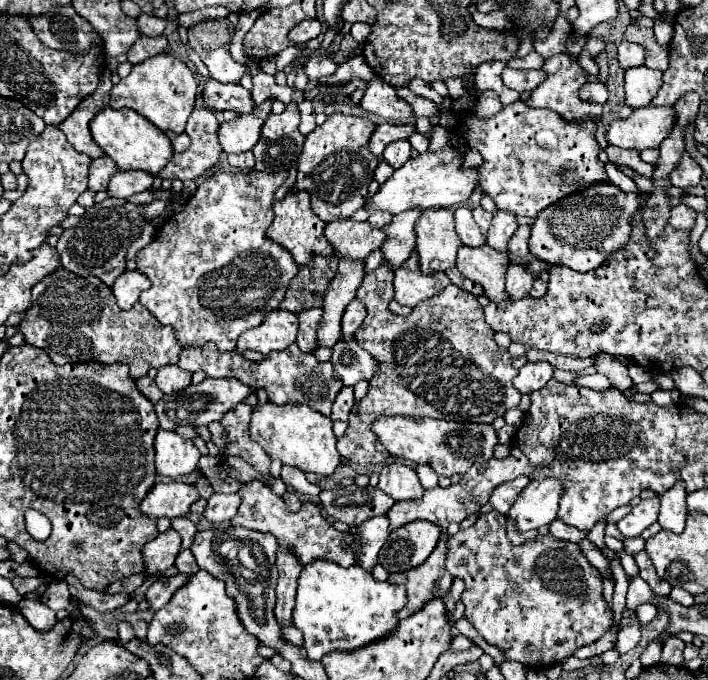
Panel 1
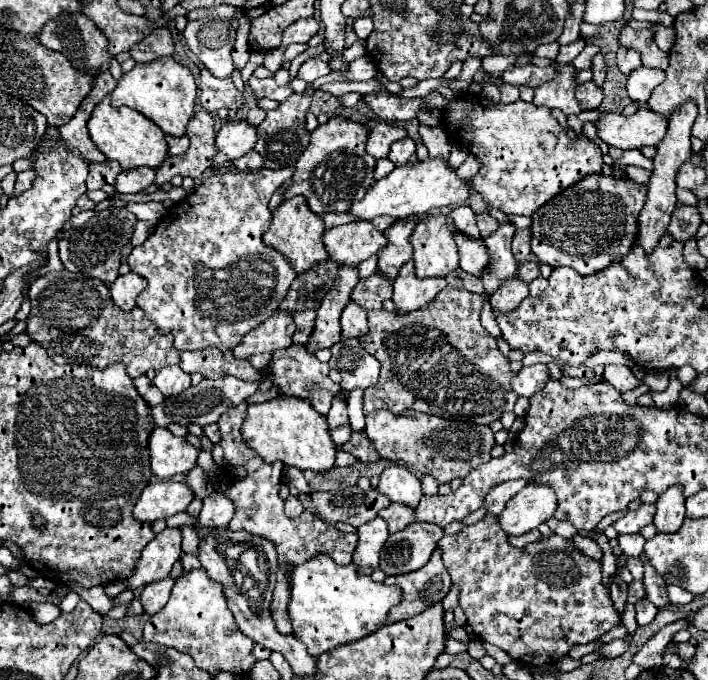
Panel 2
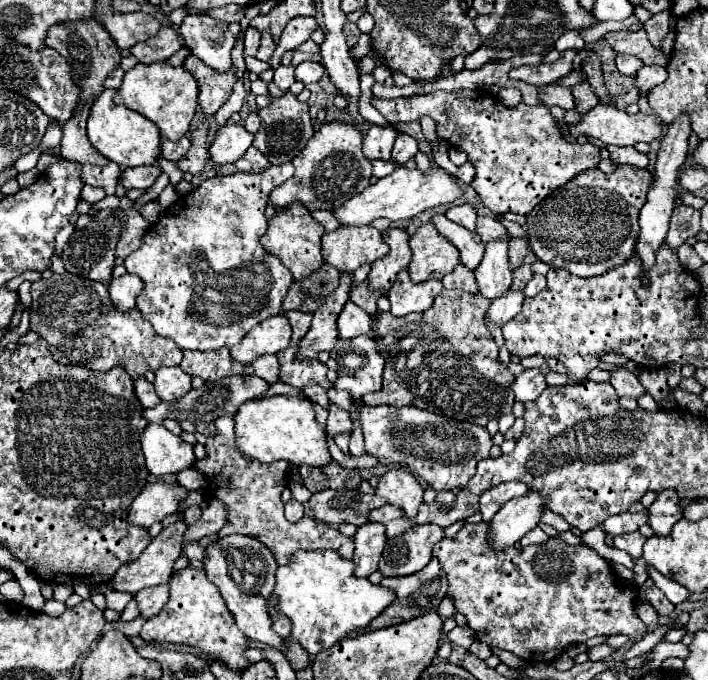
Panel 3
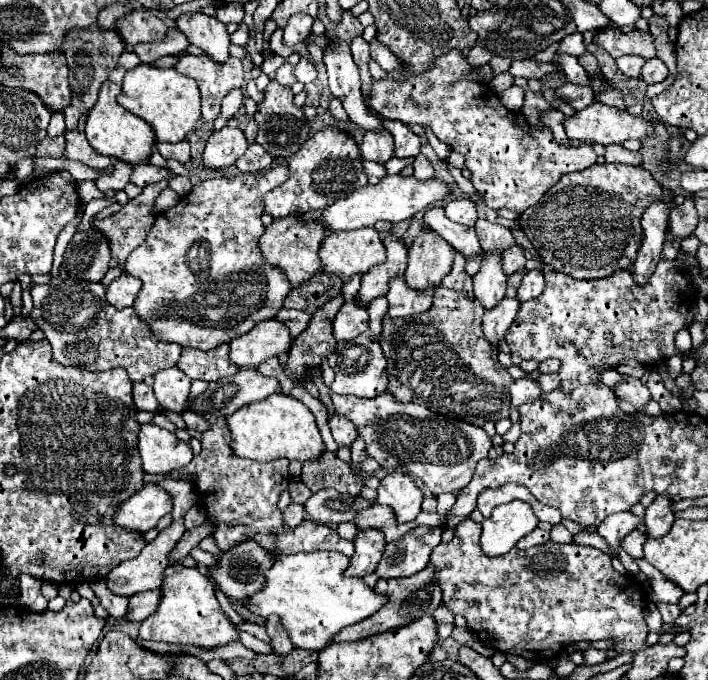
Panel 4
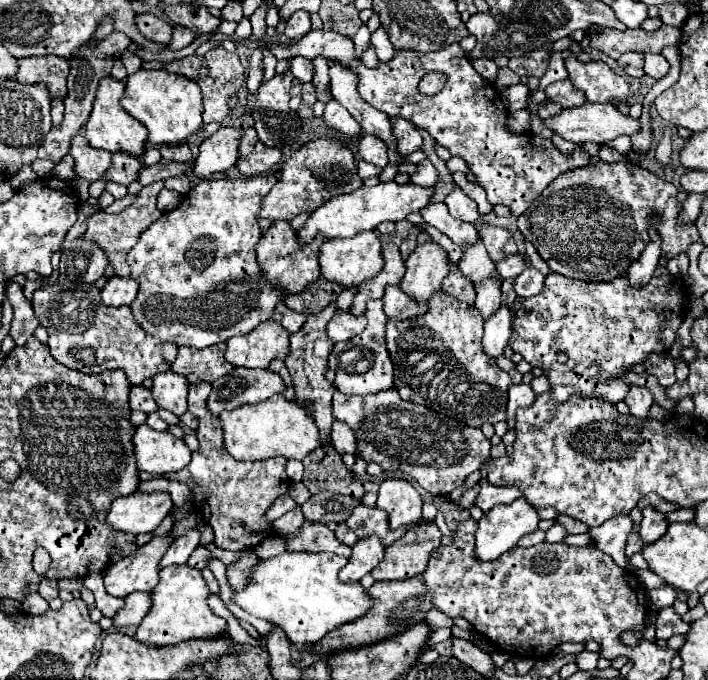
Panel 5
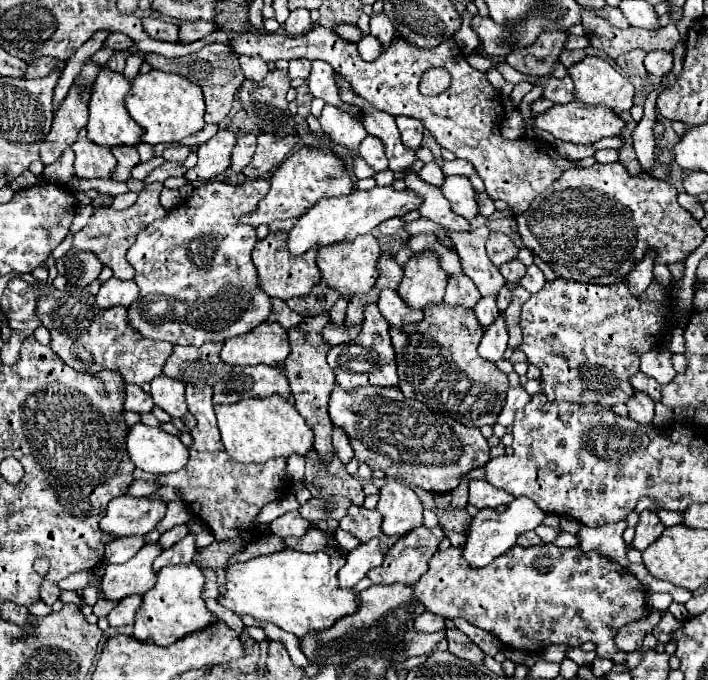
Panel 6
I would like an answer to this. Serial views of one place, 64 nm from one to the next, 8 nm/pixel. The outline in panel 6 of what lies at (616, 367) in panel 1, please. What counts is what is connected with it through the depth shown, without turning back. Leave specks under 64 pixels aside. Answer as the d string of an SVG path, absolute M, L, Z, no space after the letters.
M634 392L634 396L626 402L628 418L636 420L638 424L650 426L654 418L654 400L644 392Z

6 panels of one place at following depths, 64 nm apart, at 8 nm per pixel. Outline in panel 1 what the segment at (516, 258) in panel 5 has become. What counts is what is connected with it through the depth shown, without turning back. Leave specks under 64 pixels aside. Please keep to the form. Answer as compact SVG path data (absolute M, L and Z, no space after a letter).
M518 226L518 230L514 232L512 240L508 242L508 250L510 254L518 256L518 258L524 258L528 256L528 238L530 238L530 226Z

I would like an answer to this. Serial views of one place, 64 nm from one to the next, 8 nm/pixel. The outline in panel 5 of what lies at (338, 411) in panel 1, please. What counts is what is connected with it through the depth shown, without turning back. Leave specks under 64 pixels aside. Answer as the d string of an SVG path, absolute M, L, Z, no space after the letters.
M334 420L330 440L332 440L332 448L338 454L356 454L356 436L346 424Z

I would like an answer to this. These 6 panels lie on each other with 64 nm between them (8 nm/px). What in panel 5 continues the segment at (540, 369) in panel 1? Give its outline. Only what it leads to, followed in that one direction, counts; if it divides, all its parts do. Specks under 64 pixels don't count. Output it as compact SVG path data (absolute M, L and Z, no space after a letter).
M516 384L508 388L508 406L506 406L506 420L510 422L518 408L524 408L536 400L536 394L528 384Z

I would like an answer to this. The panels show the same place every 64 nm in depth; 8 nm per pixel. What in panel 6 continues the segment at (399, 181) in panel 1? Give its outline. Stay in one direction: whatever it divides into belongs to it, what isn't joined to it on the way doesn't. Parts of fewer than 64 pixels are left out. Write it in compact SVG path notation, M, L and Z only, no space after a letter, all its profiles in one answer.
M376 186L368 192L354 190L348 196L340 198L322 198L312 208L308 208L302 216L298 216L294 228L288 232L288 252L294 256L302 256L306 250L314 246L330 246L340 242L352 242L360 234L372 232L380 222L392 218L392 216L404 216L410 210L416 210L420 204L420 198L410 192L402 190L396 192L392 186Z

